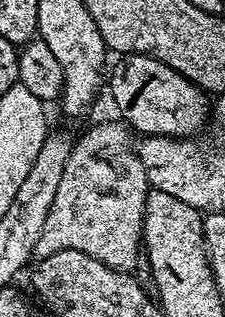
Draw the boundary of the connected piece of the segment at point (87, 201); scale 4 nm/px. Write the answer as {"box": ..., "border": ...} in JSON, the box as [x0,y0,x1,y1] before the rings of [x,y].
{"box":[33,122,148,273],"border":[[[121,122],[118,123],[98,123],[88,128],[82,136],[77,136],[72,153],[68,153],[56,195],[52,197],[52,207],[44,217],[44,227],[34,246],[33,254],[38,259],[61,251],[79,251],[88,253],[88,257],[96,257],[96,261],[114,267],[117,271],[130,273],[137,268],[148,184],[146,170],[138,160],[135,144],[130,144],[131,132]]]}

